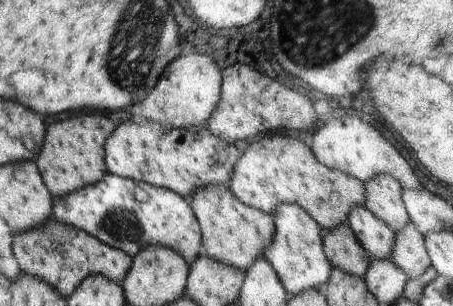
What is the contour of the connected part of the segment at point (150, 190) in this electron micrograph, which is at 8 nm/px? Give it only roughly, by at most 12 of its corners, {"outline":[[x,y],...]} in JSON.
{"outline":[[107,172],[52,218],[133,258],[203,253],[189,201]]}

